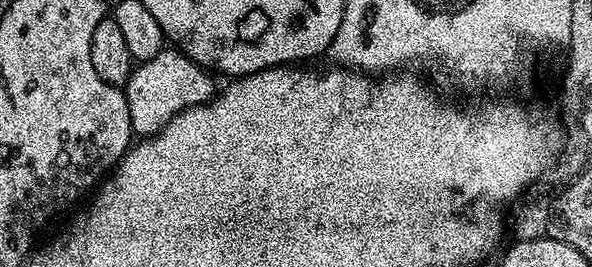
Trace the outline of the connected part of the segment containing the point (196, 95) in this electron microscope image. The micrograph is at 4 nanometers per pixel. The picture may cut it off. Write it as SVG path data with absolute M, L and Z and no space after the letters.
M165 48L154 60L139 63L122 87L130 108L133 135L156 134L178 112L209 102L218 90L212 78L209 71L175 48Z

